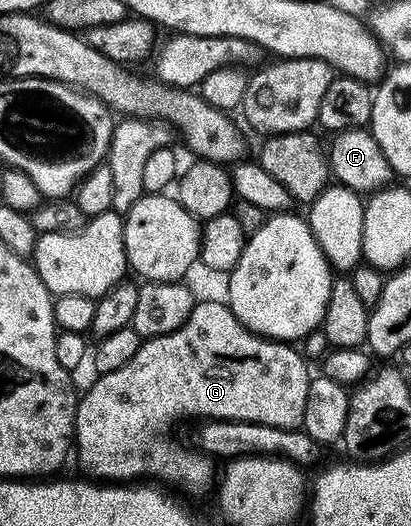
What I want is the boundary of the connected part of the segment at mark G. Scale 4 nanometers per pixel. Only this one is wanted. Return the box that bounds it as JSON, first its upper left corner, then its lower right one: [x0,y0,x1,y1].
[72,302,312,494]

